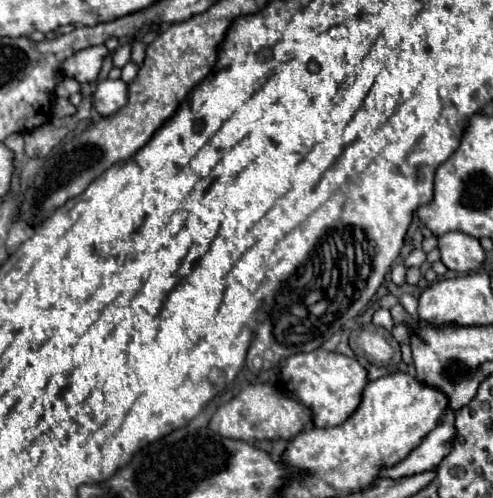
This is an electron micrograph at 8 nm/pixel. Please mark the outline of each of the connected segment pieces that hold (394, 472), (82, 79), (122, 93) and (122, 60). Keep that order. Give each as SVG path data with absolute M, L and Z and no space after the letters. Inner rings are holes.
M440 423L422 439L422 443L404 461L396 463L390 469L384 469L380 477L400 479L400 477L410 477L438 467L440 459L448 455L448 447L452 447L452 435L456 435L456 427L448 423Z
M104 45L82 49L64 61L62 71L66 77L76 79L78 83L92 83L92 81L96 81L100 65L102 65L104 57L108 57L108 55L110 55L110 51Z
M102 79L98 81L94 91L94 109L106 117L122 109L126 105L126 99L128 99L128 85L122 79L118 81Z
M130 43L122 45L120 49L116 49L116 51L114 51L114 55L112 55L112 61L114 61L114 65L116 65L116 67L126 65L126 63L130 61Z

